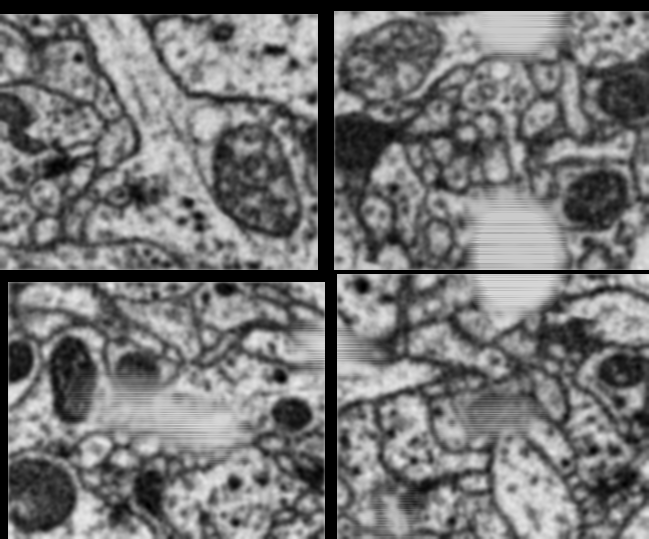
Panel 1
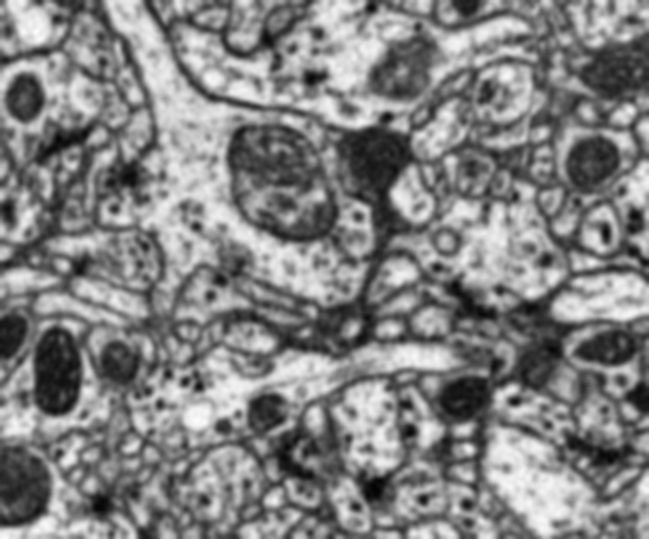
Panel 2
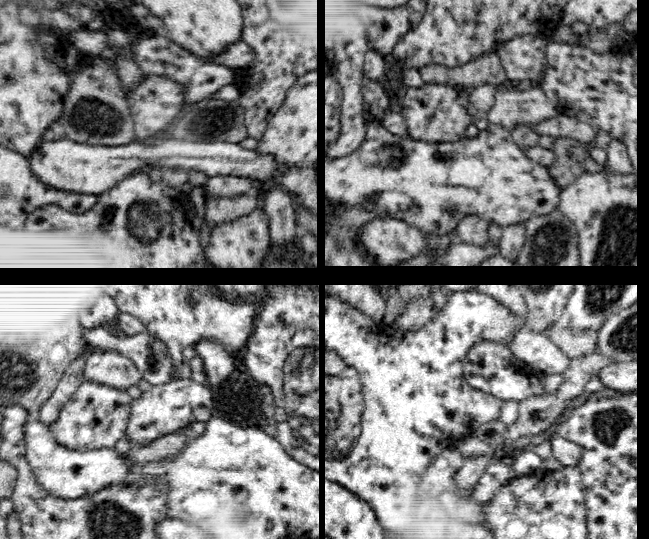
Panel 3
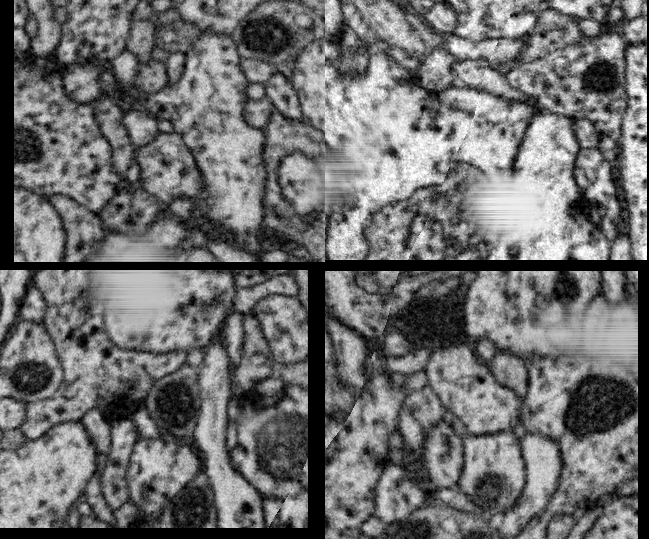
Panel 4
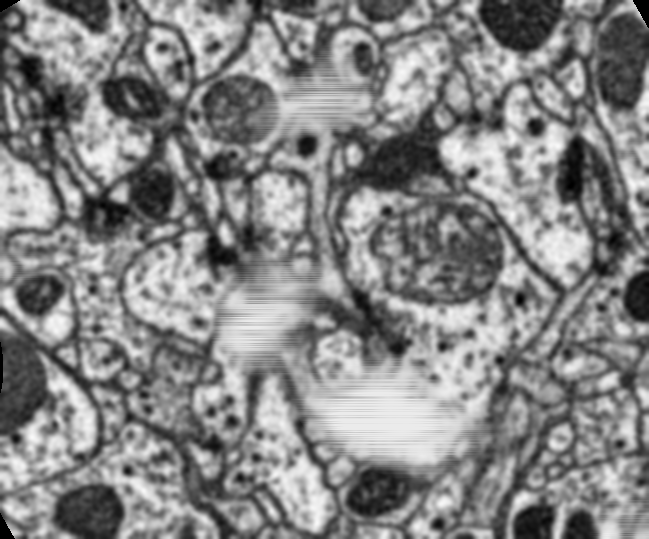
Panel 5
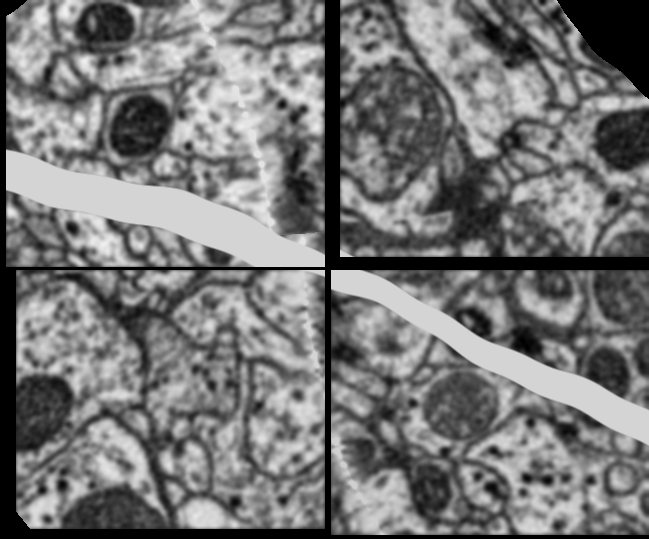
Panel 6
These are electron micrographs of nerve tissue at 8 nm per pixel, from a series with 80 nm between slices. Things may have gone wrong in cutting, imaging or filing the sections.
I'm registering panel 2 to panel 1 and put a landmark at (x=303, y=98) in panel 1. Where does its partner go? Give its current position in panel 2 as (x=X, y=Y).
(x=332, y=108)

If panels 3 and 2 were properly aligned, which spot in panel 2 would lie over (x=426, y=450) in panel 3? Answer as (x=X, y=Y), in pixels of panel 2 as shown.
(x=156, y=152)

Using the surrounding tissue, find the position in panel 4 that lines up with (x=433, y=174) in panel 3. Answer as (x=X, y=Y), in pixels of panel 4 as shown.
(x=220, y=151)

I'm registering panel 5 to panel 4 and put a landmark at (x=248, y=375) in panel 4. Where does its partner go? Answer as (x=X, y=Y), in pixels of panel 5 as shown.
(x=228, y=184)

